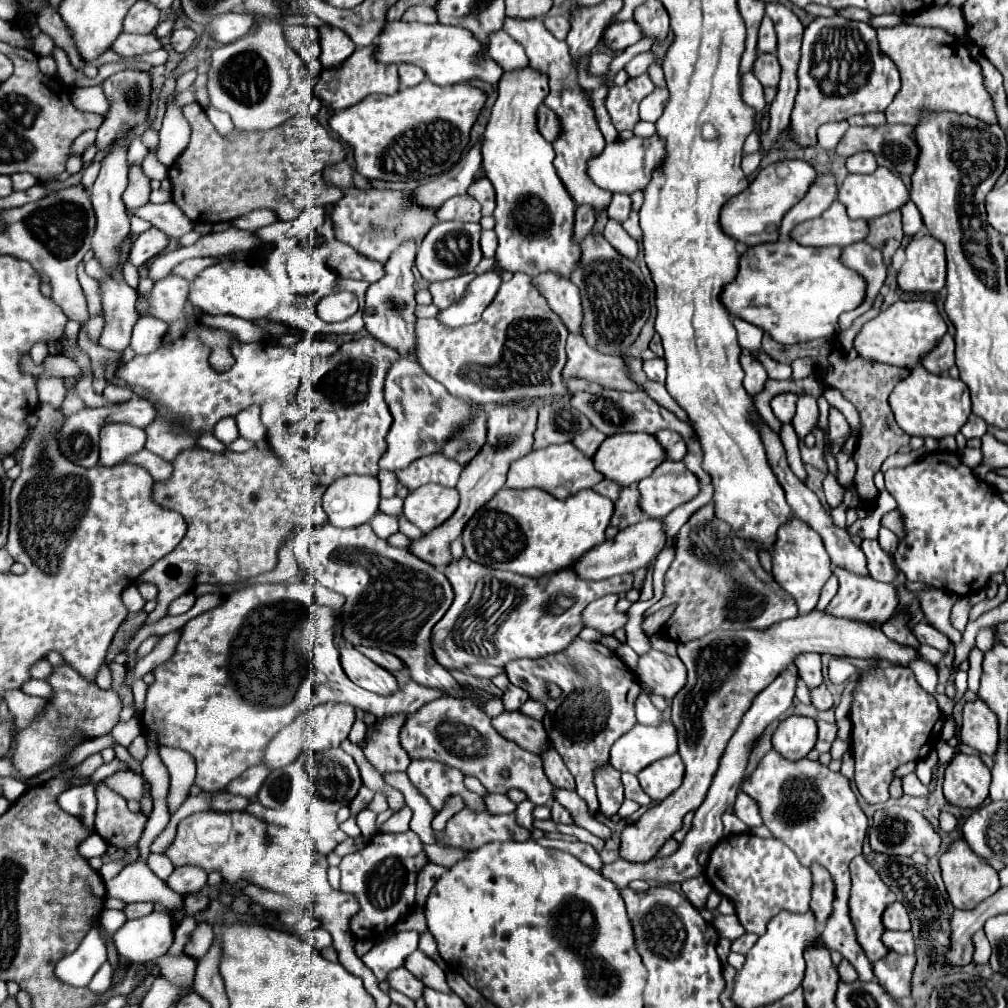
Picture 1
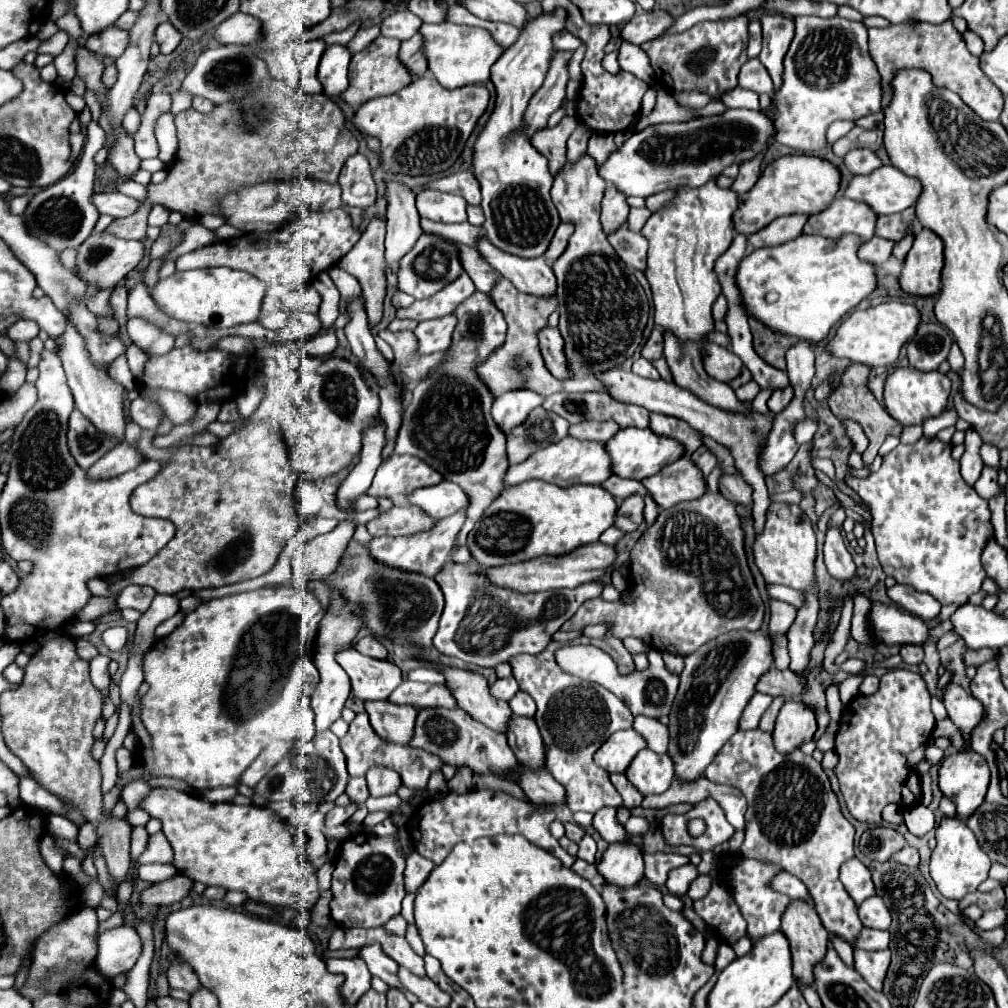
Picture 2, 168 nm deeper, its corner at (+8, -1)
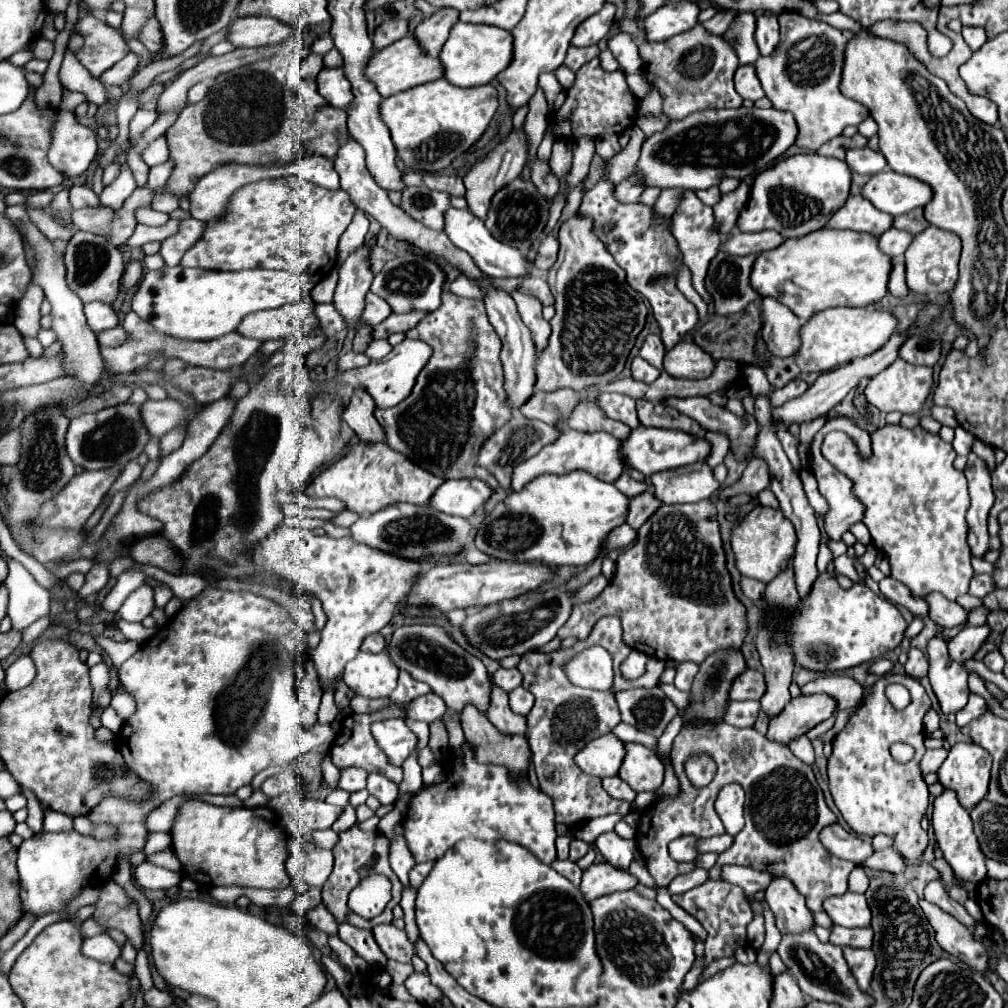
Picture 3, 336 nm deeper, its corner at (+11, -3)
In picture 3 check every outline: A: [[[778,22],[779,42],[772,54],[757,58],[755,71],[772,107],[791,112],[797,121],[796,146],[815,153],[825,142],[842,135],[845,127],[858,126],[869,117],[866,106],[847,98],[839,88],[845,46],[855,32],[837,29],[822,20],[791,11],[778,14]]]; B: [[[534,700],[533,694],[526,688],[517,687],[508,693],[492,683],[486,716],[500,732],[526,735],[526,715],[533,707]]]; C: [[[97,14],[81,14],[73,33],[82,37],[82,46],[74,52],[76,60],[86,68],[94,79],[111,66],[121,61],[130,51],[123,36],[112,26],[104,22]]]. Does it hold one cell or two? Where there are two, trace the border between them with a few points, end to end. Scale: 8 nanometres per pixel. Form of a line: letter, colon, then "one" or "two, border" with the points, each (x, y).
A: one
B: two, border (508, 693), (507, 701), (509, 707), (516, 713), (525, 716)
C: one

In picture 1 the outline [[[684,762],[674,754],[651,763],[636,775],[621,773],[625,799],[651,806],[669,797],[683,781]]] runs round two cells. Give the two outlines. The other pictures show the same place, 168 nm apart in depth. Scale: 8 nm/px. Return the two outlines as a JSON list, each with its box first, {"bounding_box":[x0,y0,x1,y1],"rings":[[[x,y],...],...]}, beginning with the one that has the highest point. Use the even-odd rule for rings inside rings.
[{"bounding_box":[636,754,684,803],"rings":[[[674,754],[651,763],[636,774],[640,786],[654,803],[664,801],[683,781],[684,762],[680,755]]]},{"bounding_box":[621,773,654,806],"rings":[[[621,773],[621,780],[624,788],[625,799],[635,801],[638,806],[651,806],[654,802],[642,789],[636,775],[630,773]]]}]

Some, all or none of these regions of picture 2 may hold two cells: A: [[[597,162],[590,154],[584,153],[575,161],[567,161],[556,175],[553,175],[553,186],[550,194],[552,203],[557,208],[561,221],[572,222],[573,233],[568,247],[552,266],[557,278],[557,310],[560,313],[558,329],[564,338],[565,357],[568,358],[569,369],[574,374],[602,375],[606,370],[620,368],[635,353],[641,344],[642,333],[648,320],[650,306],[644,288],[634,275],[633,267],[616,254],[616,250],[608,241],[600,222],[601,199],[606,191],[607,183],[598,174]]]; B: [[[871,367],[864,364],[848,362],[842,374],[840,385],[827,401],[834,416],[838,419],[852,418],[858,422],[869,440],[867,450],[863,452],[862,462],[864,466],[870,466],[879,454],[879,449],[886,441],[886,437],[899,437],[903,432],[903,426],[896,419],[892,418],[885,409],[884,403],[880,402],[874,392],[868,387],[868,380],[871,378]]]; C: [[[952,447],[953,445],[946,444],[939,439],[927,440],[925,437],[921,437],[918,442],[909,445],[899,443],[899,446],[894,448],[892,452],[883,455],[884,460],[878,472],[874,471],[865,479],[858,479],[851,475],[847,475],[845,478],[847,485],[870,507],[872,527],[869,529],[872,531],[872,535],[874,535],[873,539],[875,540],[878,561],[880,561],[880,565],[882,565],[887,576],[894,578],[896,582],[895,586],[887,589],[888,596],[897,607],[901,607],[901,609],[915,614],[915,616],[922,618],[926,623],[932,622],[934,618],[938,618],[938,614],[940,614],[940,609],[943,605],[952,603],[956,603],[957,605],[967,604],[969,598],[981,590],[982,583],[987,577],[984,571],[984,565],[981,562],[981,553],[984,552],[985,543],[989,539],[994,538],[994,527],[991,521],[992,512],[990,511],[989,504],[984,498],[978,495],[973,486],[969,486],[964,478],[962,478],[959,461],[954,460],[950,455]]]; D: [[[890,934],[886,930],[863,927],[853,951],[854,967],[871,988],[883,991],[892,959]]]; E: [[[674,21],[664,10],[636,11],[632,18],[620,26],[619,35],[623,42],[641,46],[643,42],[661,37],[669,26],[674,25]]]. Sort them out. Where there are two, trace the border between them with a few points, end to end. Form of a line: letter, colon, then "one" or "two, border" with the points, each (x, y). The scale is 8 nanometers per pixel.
A: one
B: one
C: two, border (896, 583), (910, 585), (918, 590), (929, 592), (943, 604)
D: two, border (856, 948), (868, 950), (888, 949)
E: one

